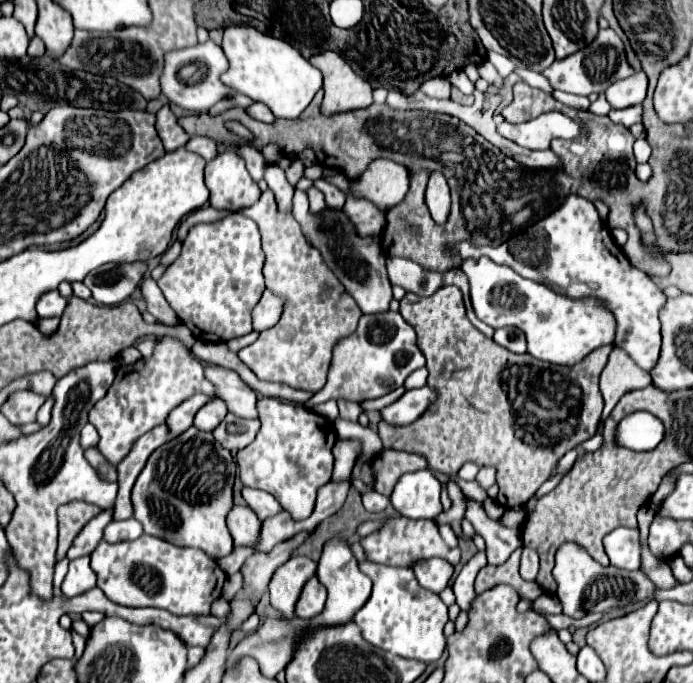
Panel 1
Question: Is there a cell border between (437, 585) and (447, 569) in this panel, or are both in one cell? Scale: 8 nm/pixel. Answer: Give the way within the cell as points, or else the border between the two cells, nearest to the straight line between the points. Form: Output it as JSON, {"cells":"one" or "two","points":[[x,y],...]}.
{"cells":"one","points":[[441,577]]}

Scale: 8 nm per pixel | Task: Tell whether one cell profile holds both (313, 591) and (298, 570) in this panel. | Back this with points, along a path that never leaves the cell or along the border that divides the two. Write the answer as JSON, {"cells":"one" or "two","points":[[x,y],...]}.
{"cells":"two","points":[[295,616],[296,601],[298,601],[300,593],[303,591],[304,585],[308,582],[308,579],[311,579],[312,577],[316,576]]}

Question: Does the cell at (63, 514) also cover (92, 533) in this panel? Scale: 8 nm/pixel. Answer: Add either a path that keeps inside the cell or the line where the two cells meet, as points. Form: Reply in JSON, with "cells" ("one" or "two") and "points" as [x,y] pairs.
{"cells":"two","points":[[67,557],[68,549],[72,546],[78,533],[103,510]]}

